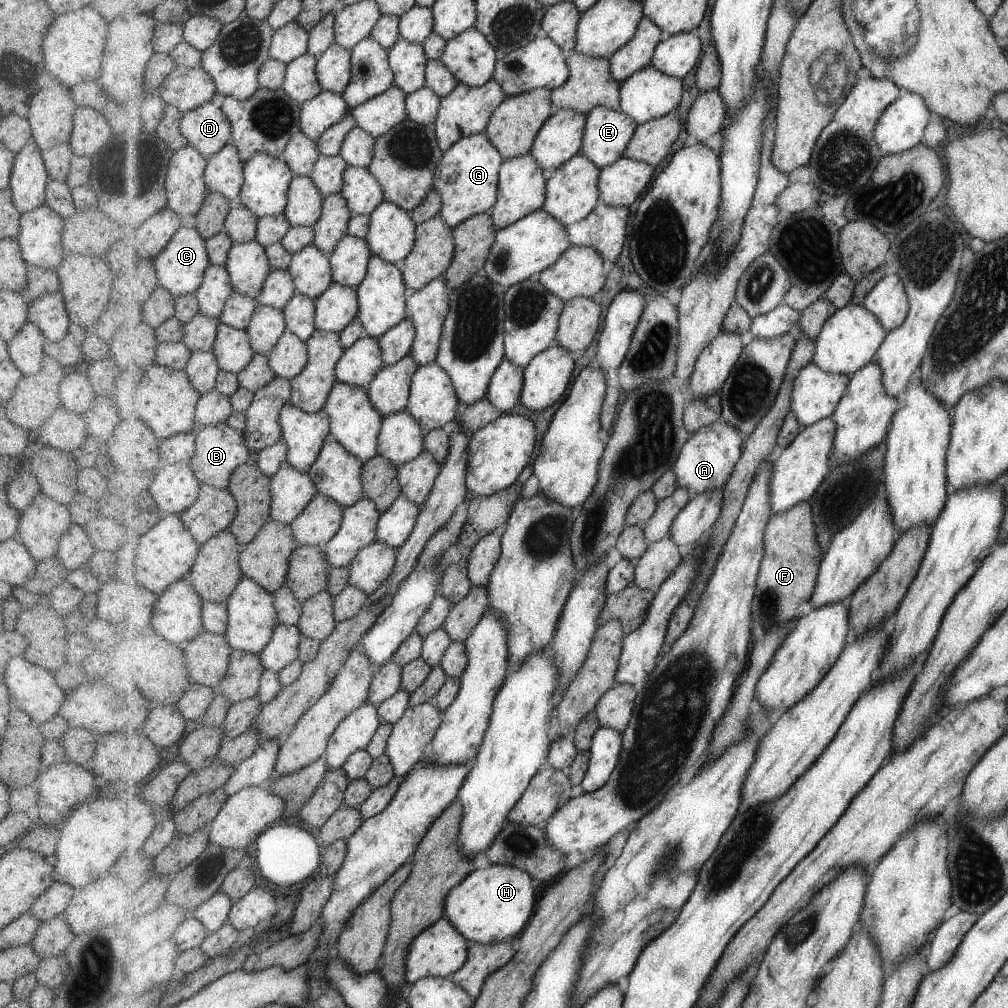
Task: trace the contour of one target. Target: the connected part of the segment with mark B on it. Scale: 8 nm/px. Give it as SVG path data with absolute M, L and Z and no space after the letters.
M223 423L207 425L204 428L198 429L195 437L196 453L189 462L194 469L194 473L203 483L213 485L218 489L228 489L235 470L243 466L245 462L249 462L249 458L251 458L245 434L227 423Z

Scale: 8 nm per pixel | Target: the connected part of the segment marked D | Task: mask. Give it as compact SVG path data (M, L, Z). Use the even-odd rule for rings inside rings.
M207 103L180 120L181 132L203 156L209 158L232 142L232 124L222 107Z

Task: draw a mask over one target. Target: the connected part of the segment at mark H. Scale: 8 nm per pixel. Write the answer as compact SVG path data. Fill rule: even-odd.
M513 865L475 869L446 898L446 915L469 942L492 945L522 934L534 915L537 890L530 873Z

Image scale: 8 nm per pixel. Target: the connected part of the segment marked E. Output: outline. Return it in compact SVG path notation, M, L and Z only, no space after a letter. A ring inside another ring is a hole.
M607 107L594 108L586 117L581 153L594 160L600 169L615 164L625 156L640 124L623 111Z

